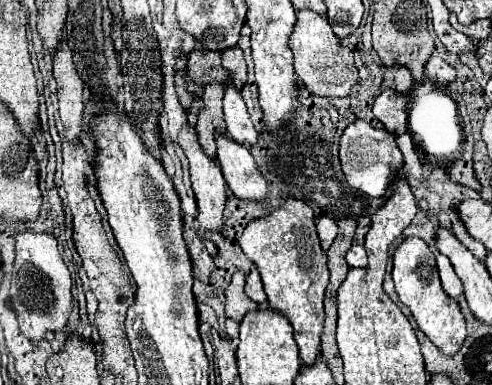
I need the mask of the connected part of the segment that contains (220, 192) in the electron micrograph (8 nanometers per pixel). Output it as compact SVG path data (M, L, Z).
M186 122L182 126L182 130L178 134L178 144L190 162L190 182L192 182L192 190L194 190L196 204L198 204L196 220L200 224L200 230L222 230L222 226L224 226L222 212L224 212L224 204L226 204L226 180L220 172L220 166L216 164L216 160L206 156L204 148L198 142L196 128L190 122Z

